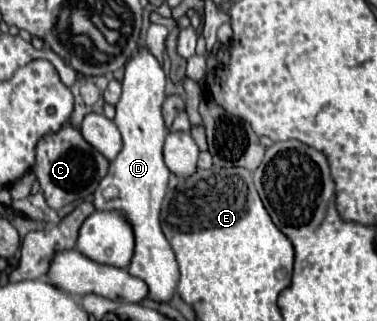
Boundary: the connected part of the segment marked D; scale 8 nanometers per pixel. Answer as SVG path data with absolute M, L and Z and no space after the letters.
M142 46L134 54L124 70L122 96L116 104L116 126L122 134L124 146L114 162L110 162L108 174L102 178L94 192L96 210L124 210L136 232L136 248L128 272L144 280L150 288L148 298L168 302L176 292L180 278L174 252L160 228L160 204L168 188L168 168L164 164L163 146L166 126L162 115L162 102L166 98L166 74L152 52Z

